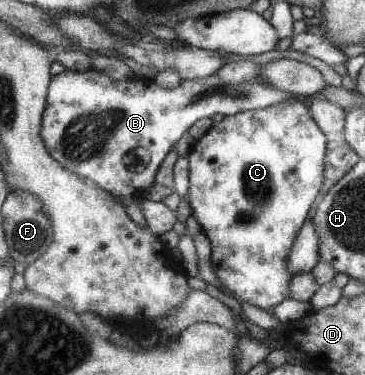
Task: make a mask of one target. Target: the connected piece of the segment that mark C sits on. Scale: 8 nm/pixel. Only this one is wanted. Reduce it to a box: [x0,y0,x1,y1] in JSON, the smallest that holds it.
[186,97,328,315]

